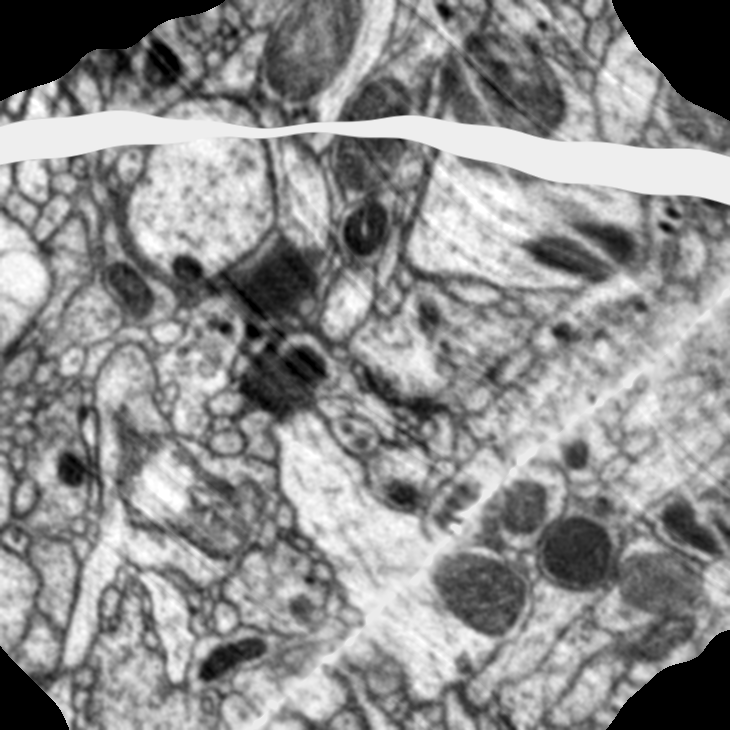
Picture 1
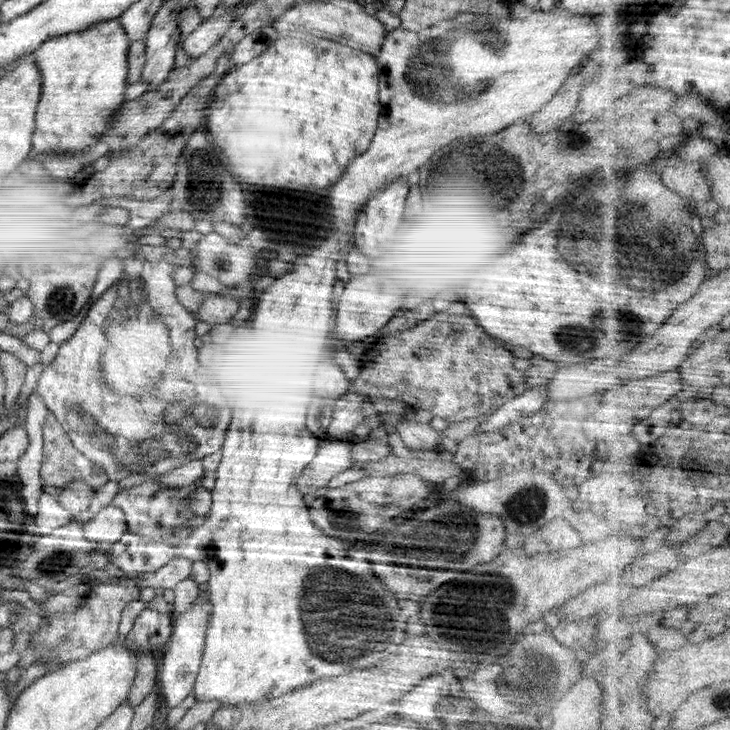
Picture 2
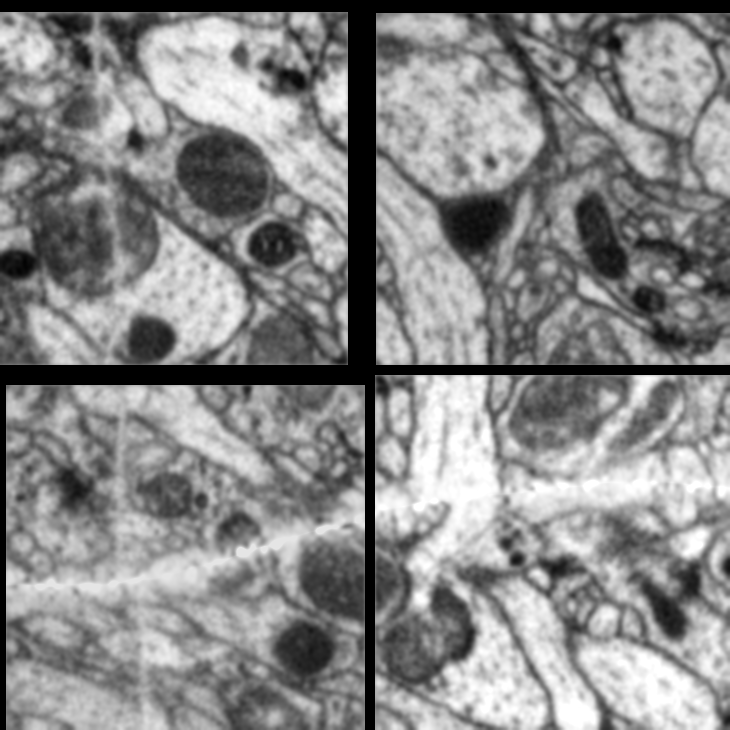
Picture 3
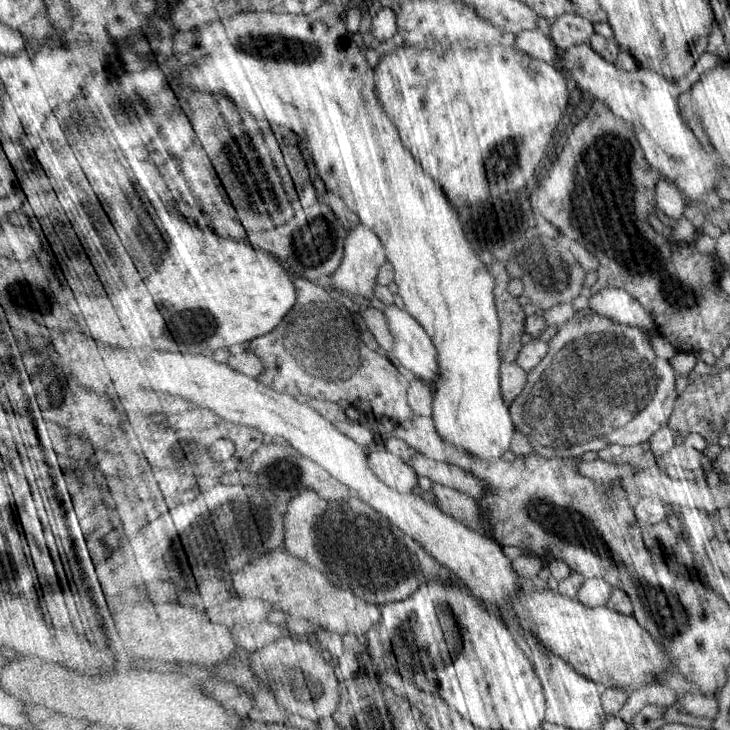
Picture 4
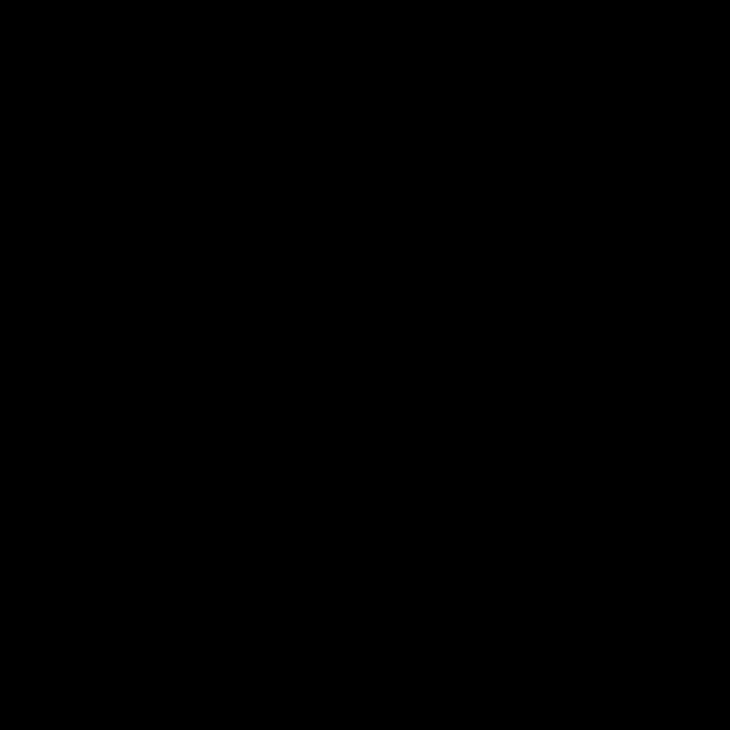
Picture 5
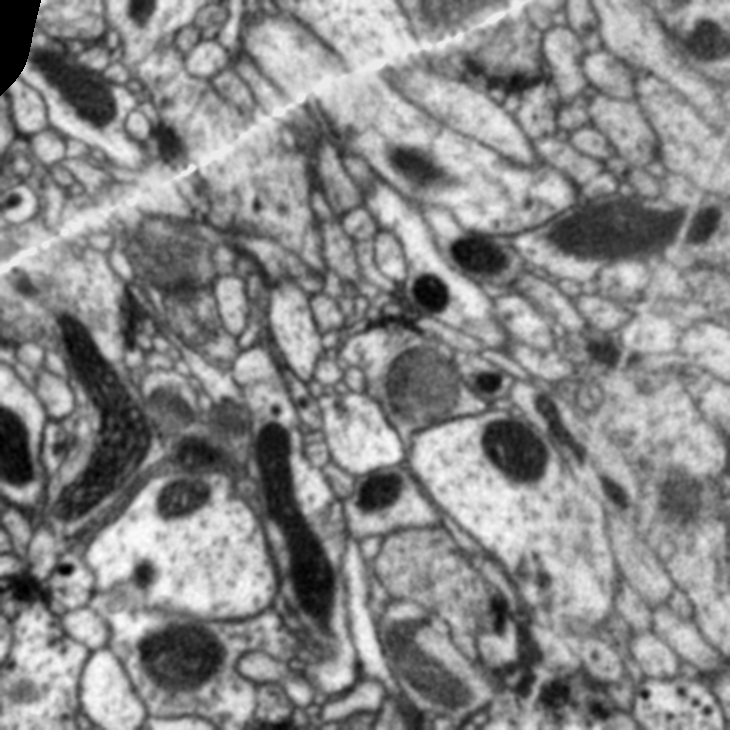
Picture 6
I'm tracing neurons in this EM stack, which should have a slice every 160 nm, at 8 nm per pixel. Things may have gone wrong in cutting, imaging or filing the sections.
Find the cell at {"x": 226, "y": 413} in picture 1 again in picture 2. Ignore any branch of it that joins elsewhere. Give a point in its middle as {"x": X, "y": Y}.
{"x": 215, "y": 310}

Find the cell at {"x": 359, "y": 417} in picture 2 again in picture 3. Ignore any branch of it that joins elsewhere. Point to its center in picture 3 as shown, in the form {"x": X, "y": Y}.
{"x": 390, "y": 456}

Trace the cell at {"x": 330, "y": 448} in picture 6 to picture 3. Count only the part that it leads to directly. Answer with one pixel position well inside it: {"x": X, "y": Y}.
{"x": 330, "y": 249}

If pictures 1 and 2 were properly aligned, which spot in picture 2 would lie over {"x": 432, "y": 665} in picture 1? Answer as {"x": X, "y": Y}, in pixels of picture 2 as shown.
{"x": 245, "y": 654}

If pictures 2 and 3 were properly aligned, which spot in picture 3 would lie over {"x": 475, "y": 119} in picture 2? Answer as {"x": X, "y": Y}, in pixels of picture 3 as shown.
{"x": 211, "y": 114}

